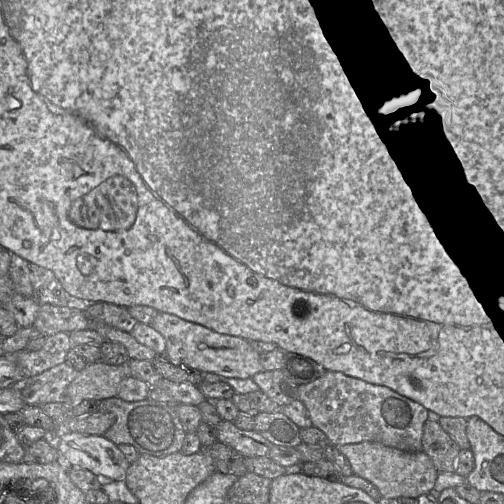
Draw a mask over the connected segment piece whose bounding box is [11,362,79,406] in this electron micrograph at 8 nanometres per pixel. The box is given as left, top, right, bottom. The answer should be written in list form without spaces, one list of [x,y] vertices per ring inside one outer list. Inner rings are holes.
[[[63,362],[38,375],[23,378],[13,383],[11,387],[21,395],[26,405],[42,406],[46,403],[63,403],[66,389],[78,373]]]

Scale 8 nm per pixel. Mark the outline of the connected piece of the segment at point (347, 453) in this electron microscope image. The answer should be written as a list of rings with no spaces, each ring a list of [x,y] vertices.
[[[360,442],[339,447],[339,451],[349,460],[353,474],[377,487],[382,497],[417,499],[434,489],[438,471],[428,455],[423,452],[405,452],[376,442]]]

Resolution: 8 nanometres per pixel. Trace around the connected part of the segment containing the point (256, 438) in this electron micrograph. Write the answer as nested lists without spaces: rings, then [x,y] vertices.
[[[221,421],[216,430],[218,442],[232,447],[244,457],[268,456],[274,445],[257,431],[241,430],[233,422]]]

